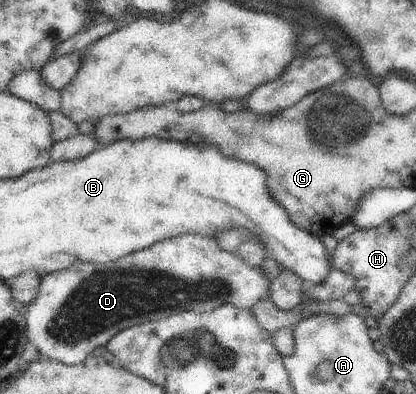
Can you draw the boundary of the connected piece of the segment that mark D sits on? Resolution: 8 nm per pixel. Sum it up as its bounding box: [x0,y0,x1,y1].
[23,234,272,365]

